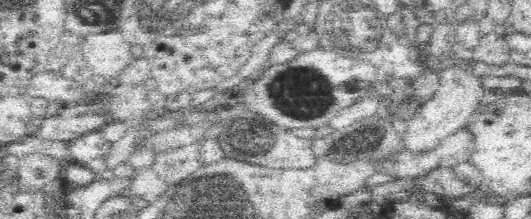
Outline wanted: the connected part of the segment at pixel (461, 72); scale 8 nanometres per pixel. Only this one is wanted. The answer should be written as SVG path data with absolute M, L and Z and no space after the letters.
M443 65L437 68L438 90L426 101L418 106L414 115L407 122L407 129L403 135L405 147L410 153L421 154L436 149L447 135L463 128L474 111L480 105L485 93L480 78L472 71L460 65Z

